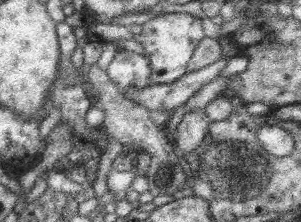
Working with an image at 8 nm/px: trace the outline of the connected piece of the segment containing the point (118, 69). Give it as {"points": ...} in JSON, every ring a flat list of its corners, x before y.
{"points":[[119,50,106,69,110,80,122,90,150,86,152,72,150,61,129,50]]}

